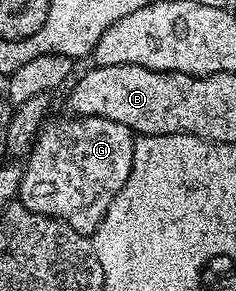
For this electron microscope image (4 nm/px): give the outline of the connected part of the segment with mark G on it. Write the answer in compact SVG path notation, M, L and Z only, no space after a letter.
M71 115L65 116L65 118L65 121L58 122L53 129L45 128L35 144L31 146L26 157L28 165L23 166L24 174L20 180L18 201L30 211L58 219L62 223L74 227L74 231L79 233L92 235L102 223L110 203L114 203L114 195L118 195L118 191L122 191L122 183L126 183L126 179L130 179L136 137L132 130L114 119Z

